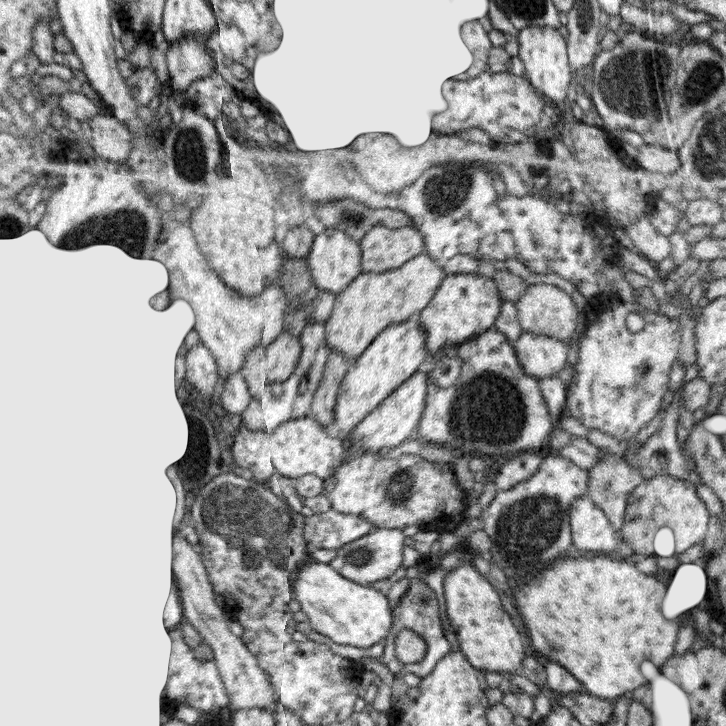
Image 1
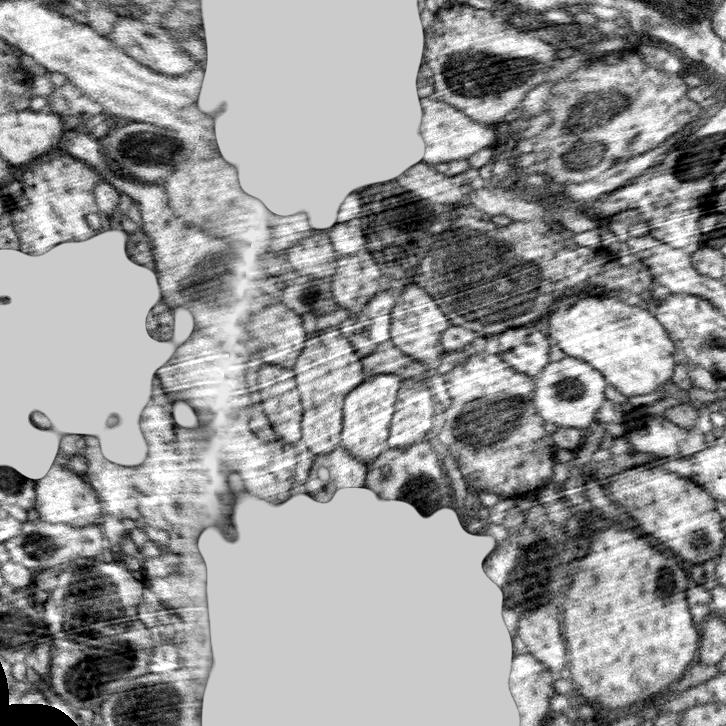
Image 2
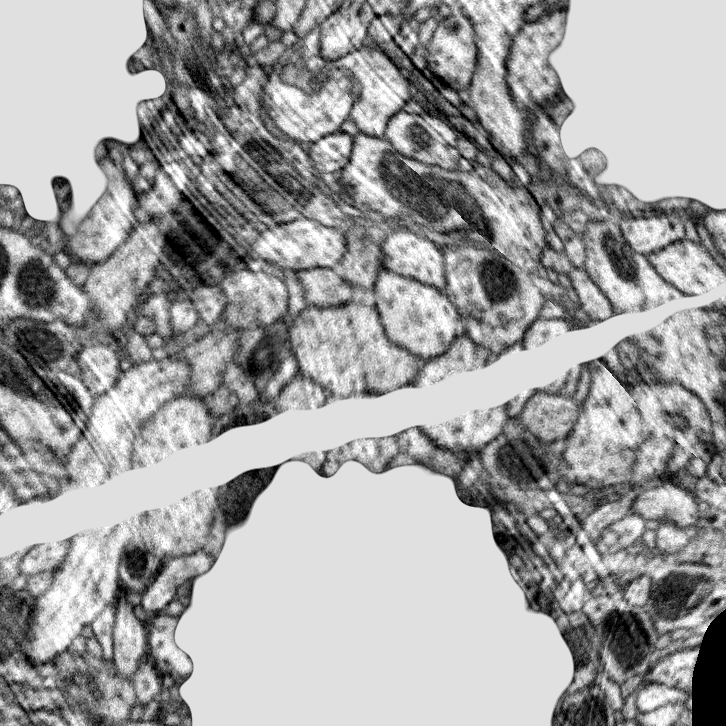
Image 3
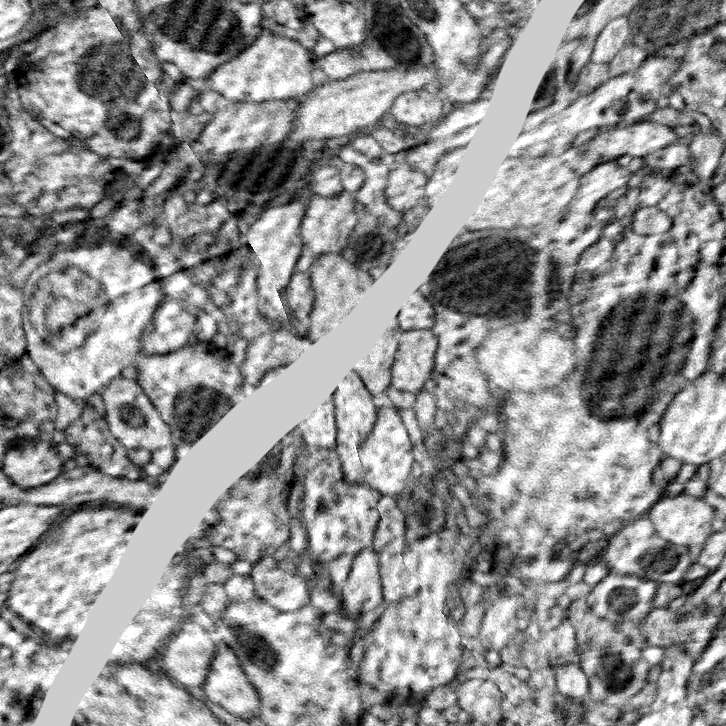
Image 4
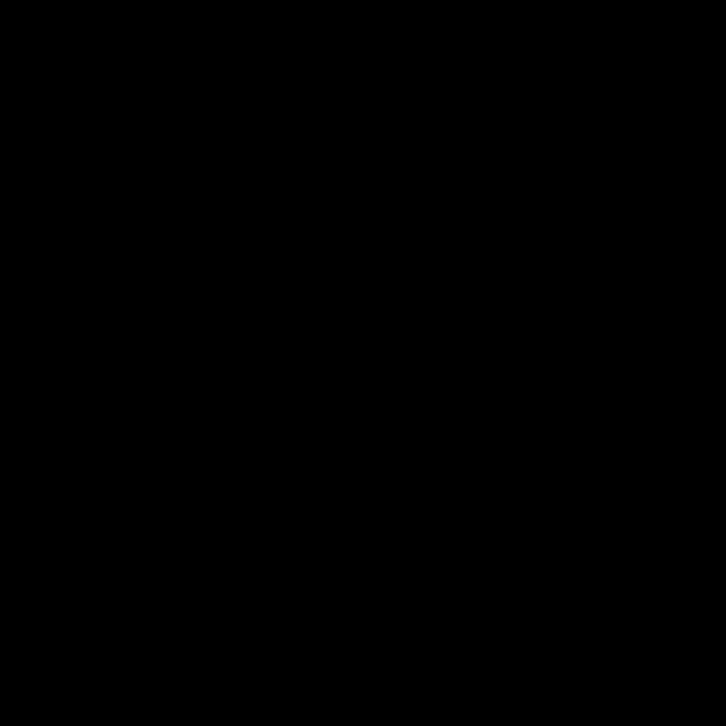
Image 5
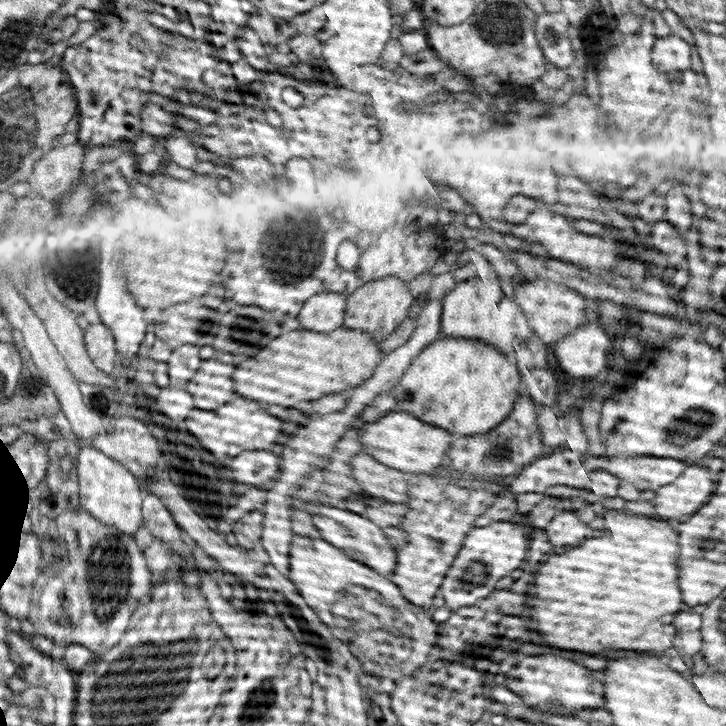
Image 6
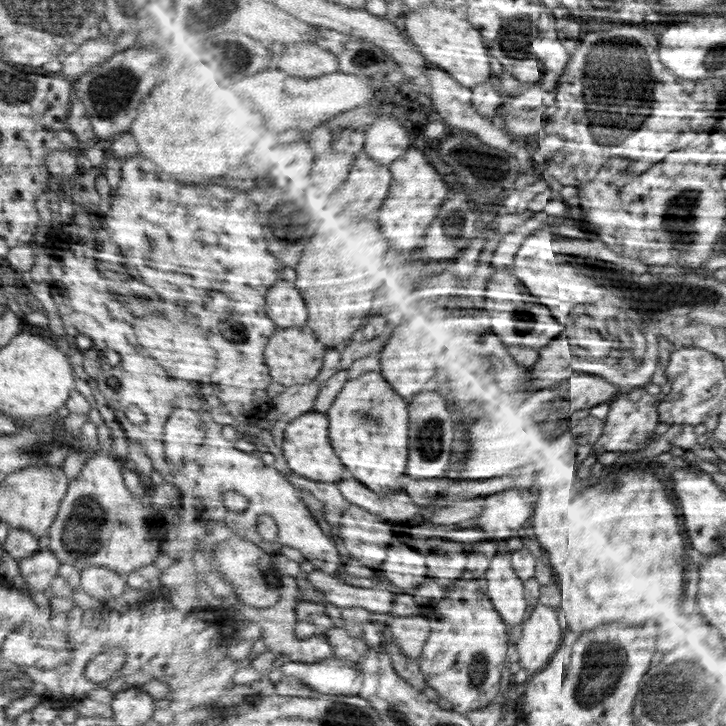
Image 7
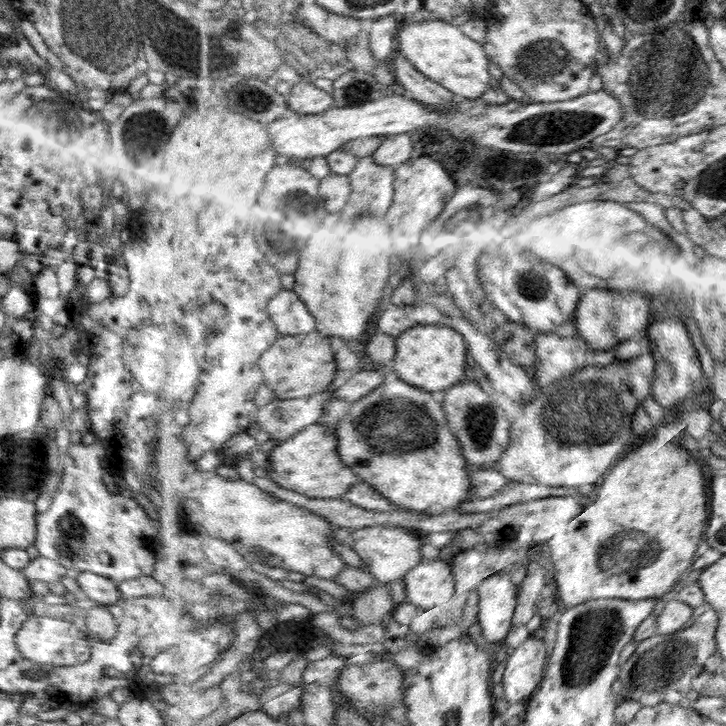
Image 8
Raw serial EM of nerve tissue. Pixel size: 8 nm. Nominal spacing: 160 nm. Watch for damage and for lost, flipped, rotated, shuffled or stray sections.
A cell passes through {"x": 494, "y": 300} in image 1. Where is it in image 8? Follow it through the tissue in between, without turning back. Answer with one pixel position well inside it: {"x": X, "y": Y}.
{"x": 304, "y": 466}

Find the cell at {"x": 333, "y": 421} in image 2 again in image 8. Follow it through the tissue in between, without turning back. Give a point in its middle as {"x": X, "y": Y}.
{"x": 340, "y": 273}

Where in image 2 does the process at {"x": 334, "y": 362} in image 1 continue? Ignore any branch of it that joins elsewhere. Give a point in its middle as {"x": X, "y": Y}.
{"x": 386, "y": 359}

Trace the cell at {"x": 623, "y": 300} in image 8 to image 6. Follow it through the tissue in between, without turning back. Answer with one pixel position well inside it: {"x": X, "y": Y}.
{"x": 445, "y": 507}

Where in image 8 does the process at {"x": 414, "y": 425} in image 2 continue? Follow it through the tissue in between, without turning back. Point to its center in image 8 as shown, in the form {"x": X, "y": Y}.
{"x": 428, "y": 357}

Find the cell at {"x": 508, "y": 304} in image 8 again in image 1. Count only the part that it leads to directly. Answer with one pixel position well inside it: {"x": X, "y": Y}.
{"x": 330, "y": 529}

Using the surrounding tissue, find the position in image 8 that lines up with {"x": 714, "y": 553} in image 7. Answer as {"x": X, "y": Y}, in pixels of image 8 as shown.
{"x": 722, "y": 539}

